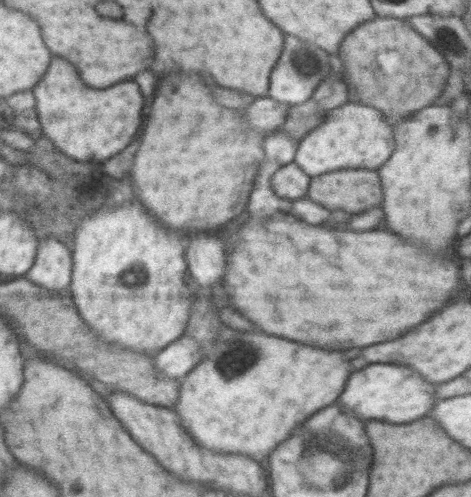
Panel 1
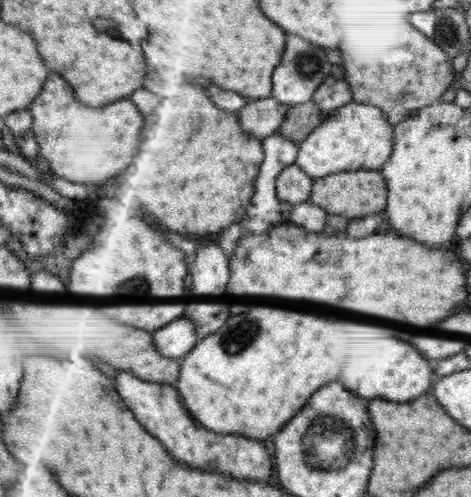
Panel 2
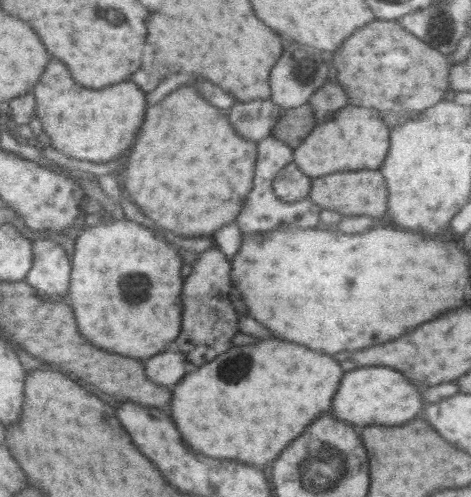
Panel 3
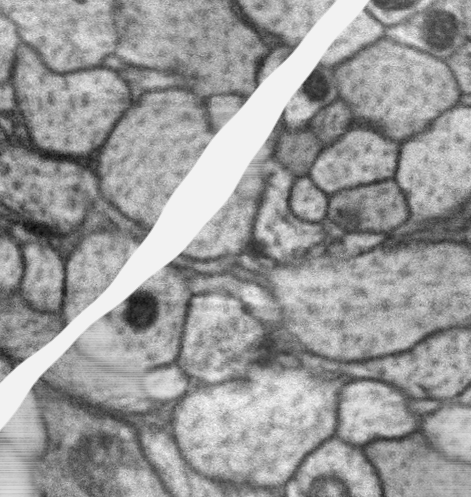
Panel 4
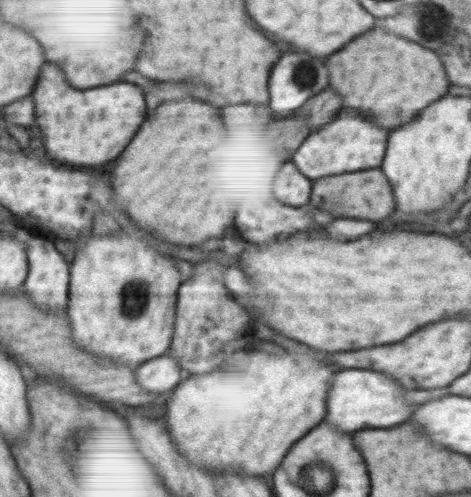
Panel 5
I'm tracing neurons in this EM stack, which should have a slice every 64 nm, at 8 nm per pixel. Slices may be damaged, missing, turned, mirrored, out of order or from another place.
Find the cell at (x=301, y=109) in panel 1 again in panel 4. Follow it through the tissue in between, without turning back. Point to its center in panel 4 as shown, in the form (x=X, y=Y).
(x=298, y=153)

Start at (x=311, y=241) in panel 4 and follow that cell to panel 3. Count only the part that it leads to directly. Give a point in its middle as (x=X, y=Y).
(x=263, y=212)

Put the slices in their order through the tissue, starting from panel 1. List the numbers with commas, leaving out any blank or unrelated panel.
1, 2, 3, 5, 4

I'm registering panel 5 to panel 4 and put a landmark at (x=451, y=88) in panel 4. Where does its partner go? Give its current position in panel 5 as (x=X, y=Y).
(x=440, y=78)

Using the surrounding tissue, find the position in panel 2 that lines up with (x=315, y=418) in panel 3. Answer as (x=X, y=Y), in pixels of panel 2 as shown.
(x=319, y=393)

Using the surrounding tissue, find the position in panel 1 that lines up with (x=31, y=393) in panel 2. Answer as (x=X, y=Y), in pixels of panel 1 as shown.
(x=32, y=398)

